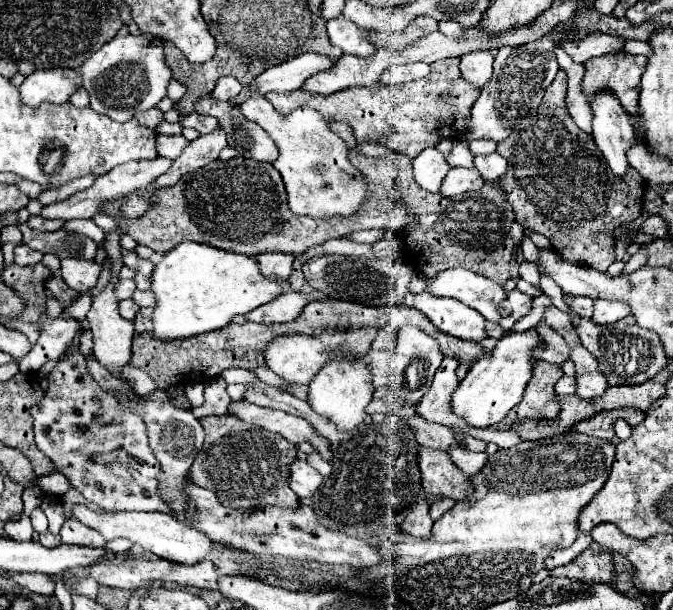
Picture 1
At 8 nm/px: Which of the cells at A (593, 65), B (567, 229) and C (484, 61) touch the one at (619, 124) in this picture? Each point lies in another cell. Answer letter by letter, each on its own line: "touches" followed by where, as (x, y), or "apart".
A: touches (615, 98)
B: touches (606, 160)
C: apart

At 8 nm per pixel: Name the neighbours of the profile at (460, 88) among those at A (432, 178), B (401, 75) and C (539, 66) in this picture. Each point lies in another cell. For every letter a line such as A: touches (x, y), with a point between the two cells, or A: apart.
A: touches (422, 150)
B: touches (406, 82)
C: touches (470, 112)

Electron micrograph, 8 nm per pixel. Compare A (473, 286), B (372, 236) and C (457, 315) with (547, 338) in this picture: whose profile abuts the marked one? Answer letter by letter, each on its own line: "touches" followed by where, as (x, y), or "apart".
A: apart
B: apart
C: apart

